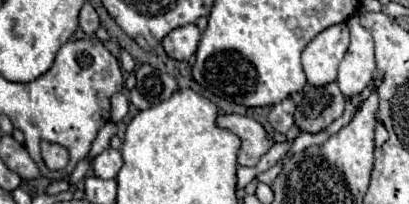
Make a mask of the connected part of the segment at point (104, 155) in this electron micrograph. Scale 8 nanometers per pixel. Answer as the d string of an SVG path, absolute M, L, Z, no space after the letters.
M112 147L104 149L92 163L94 175L102 177L102 179L114 179L118 175L120 167L122 167L122 155L120 155L120 151L116 151Z

